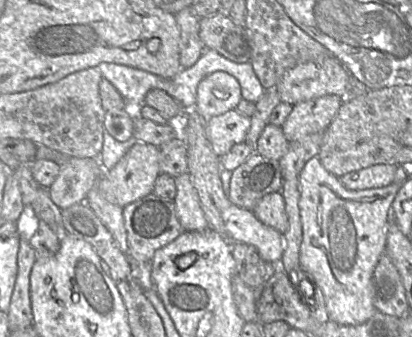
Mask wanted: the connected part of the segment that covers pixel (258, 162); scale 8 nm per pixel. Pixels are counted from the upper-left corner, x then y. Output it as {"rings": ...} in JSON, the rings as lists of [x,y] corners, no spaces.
{"rings":[[[254,152],[232,171],[229,200],[235,206],[253,210],[265,195],[280,192],[283,181],[278,161]]]}

